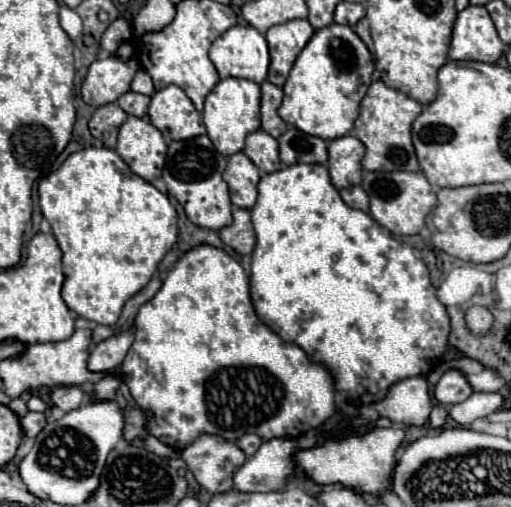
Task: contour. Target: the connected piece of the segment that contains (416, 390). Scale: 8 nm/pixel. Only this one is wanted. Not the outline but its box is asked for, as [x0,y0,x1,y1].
[353,375,432,426]

